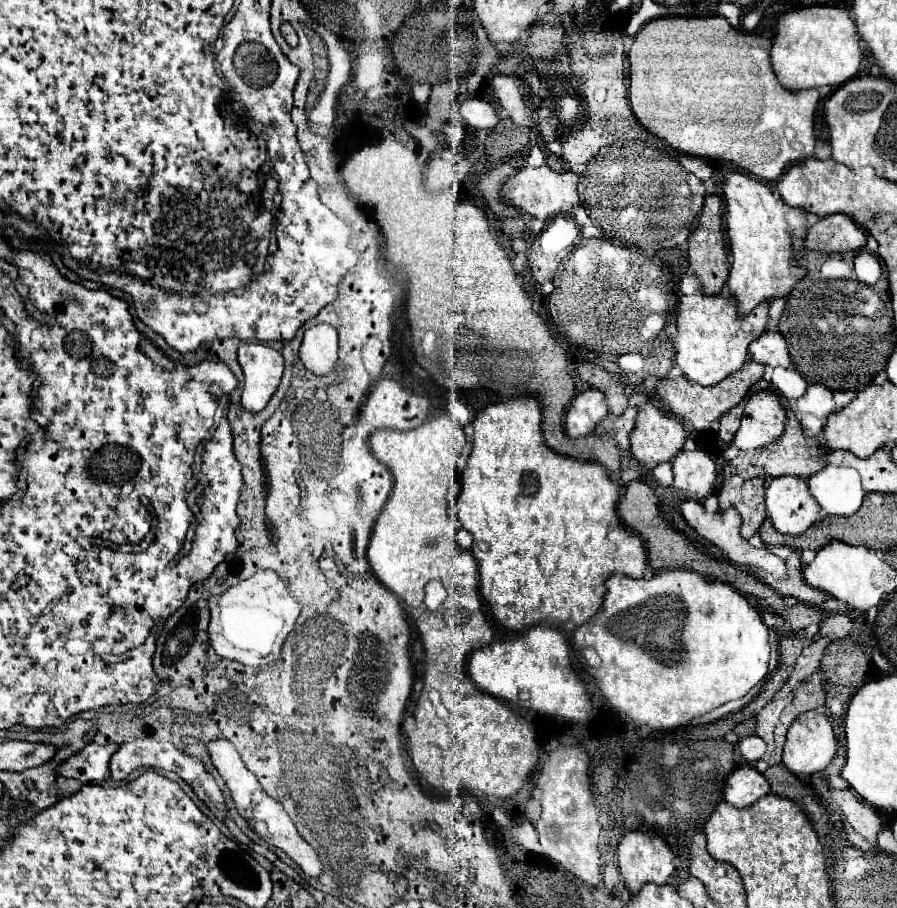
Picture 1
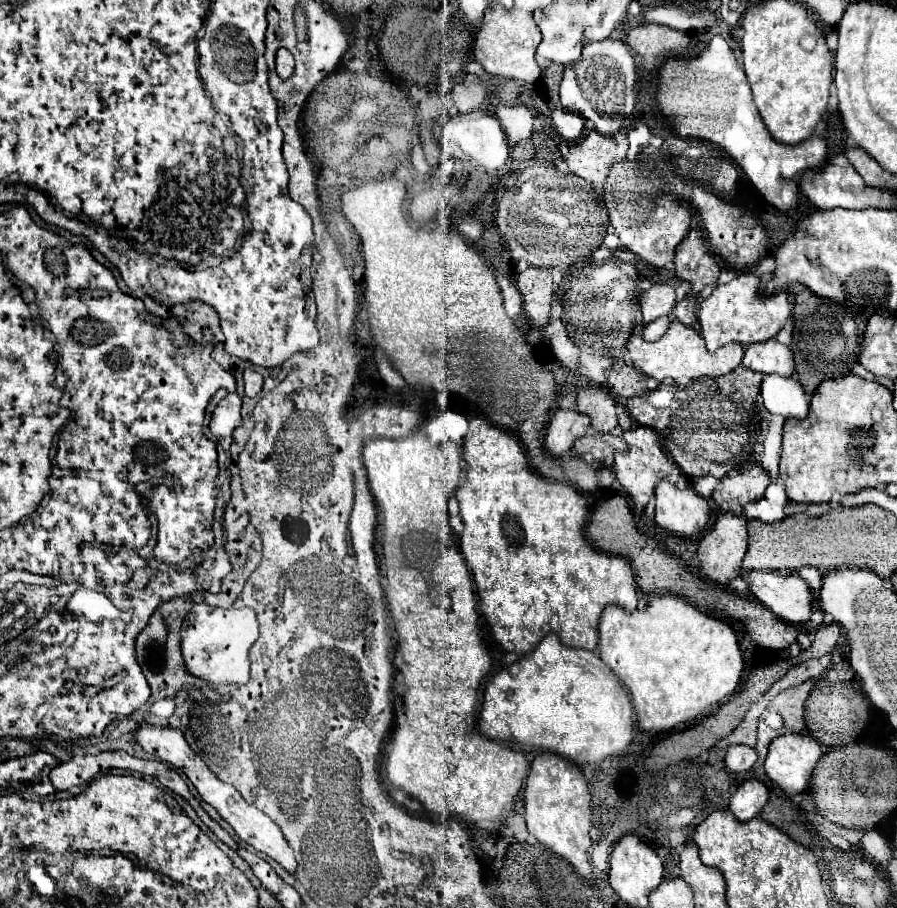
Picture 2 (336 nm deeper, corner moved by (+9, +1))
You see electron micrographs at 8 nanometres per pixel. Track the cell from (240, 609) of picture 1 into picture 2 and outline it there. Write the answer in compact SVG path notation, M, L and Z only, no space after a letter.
M195 604L181 626L181 652L187 670L209 684L245 684L249 680L249 650L259 638L253 608L217 608Z

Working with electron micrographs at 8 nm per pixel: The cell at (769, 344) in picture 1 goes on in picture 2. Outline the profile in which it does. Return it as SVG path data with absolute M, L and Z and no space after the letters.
M767 340L761 344L751 344L745 350L743 356L743 366L749 370L761 372L761 374L781 374L781 376L791 376L793 374L793 354L789 348L781 342Z

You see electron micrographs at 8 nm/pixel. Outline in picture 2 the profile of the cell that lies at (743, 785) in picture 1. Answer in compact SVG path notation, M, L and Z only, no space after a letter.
M751 778L751 780L745 780L737 788L737 792L731 796L729 810L735 814L737 820L747 822L761 814L763 806L767 804L767 798L769 798L769 792L767 792L765 784Z

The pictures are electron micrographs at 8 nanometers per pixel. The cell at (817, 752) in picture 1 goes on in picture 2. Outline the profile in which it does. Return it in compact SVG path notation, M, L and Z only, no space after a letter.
M785 734L769 744L765 772L787 796L795 796L809 784L819 758L821 746L809 734Z

